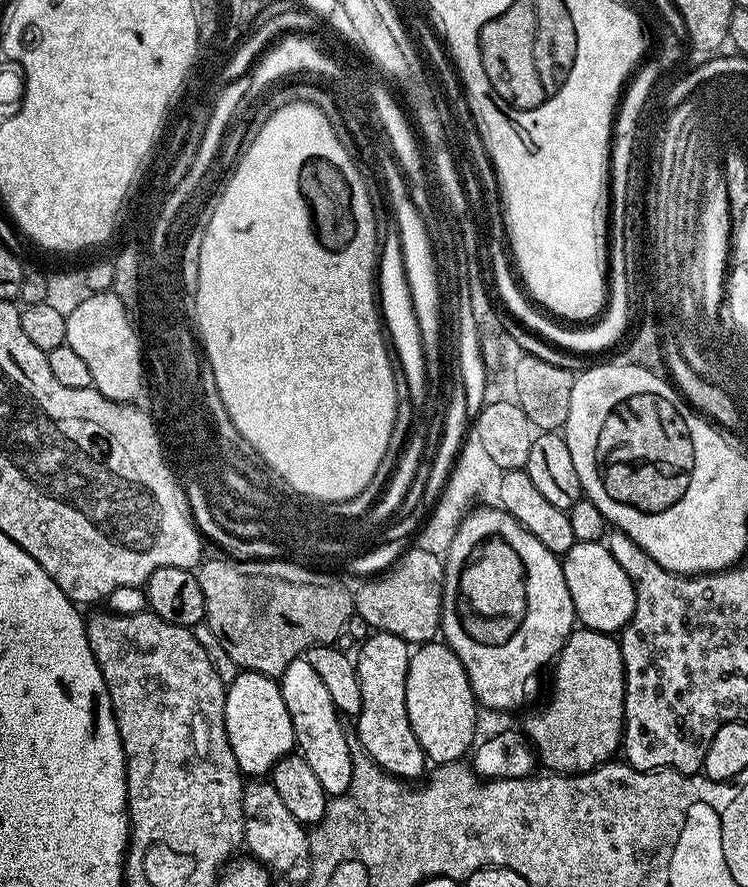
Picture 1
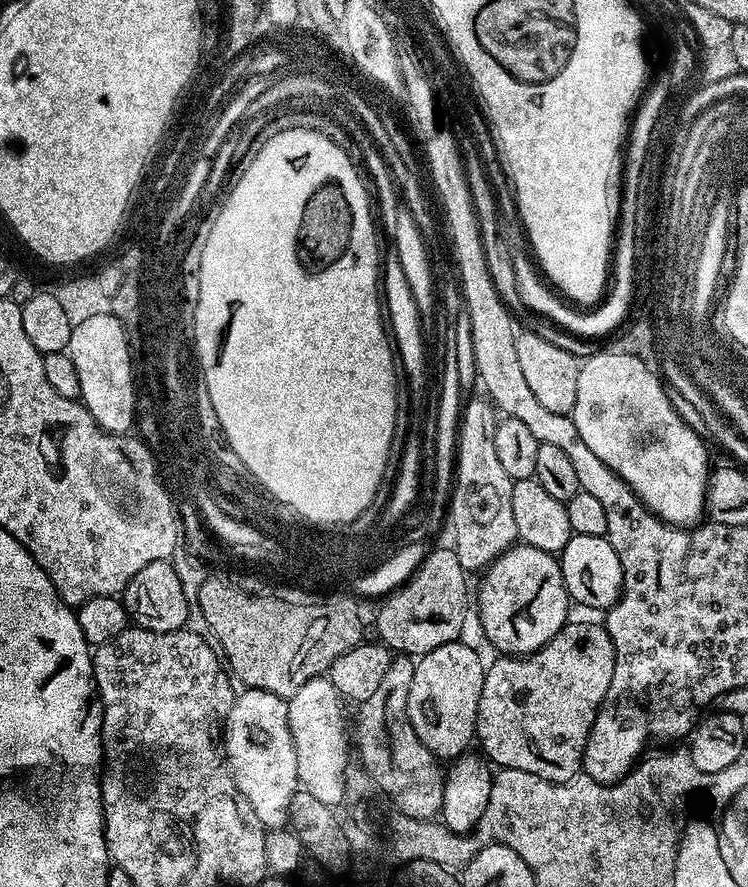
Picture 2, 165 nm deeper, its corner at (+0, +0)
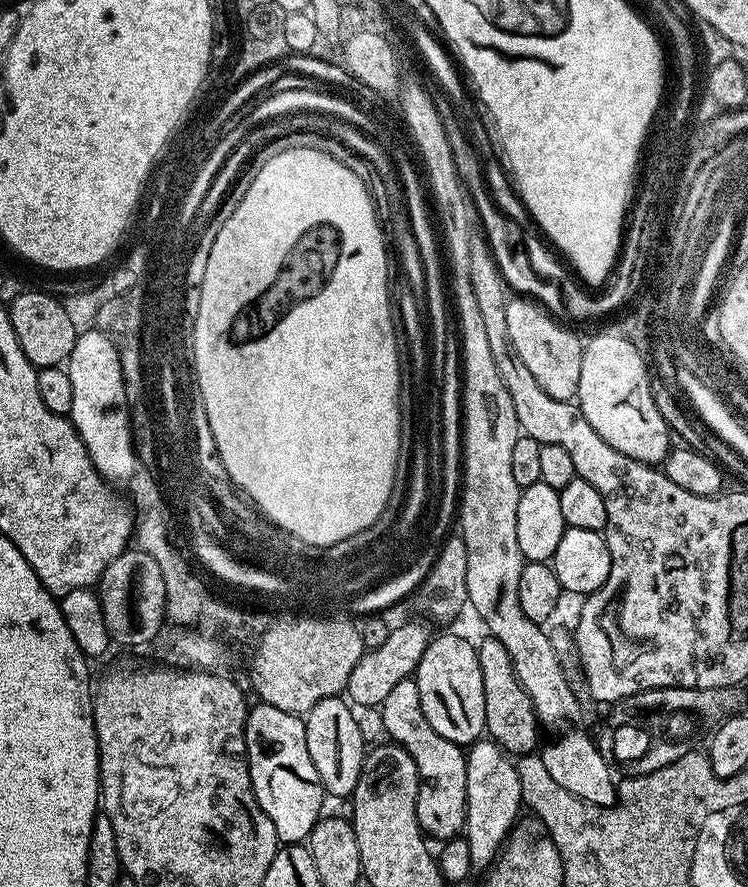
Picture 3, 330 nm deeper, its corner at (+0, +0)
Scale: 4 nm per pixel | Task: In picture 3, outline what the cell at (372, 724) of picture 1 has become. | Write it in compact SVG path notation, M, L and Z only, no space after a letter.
M409 678L398 682L390 694L386 694L384 703L379 705L380 720L389 732L391 739L400 747L406 749L410 758L420 771L421 781L436 787L436 804L421 802L416 805L416 817L421 829L429 837L437 836L440 842L447 842L461 835L465 827L465 812L467 810L467 762L466 752L463 747L446 738L442 738L426 722L426 714L422 714L422 702L418 698L418 686L415 679Z

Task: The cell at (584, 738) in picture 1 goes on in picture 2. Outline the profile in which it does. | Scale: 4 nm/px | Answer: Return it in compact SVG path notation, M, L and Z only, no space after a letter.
M584 620L578 621L577 624L575 622L565 624L562 630L558 630L558 634L554 634L554 638L550 638L550 642L546 642L544 648L538 649L537 652L532 652L529 656L497 655L495 657L497 660L493 664L489 663L487 665L484 673L484 685L482 686L482 698L480 699L478 740L479 743L484 743L484 748L488 751L486 753L487 757L501 769L517 768L518 770L526 770L530 774L538 774L542 778L552 780L555 784L567 784L575 781L579 777L576 775L582 772L582 769L585 767L588 745L593 739L594 729L598 724L598 717L601 715L612 690L615 657L614 642L610 638L607 627L603 623L587 624Z

